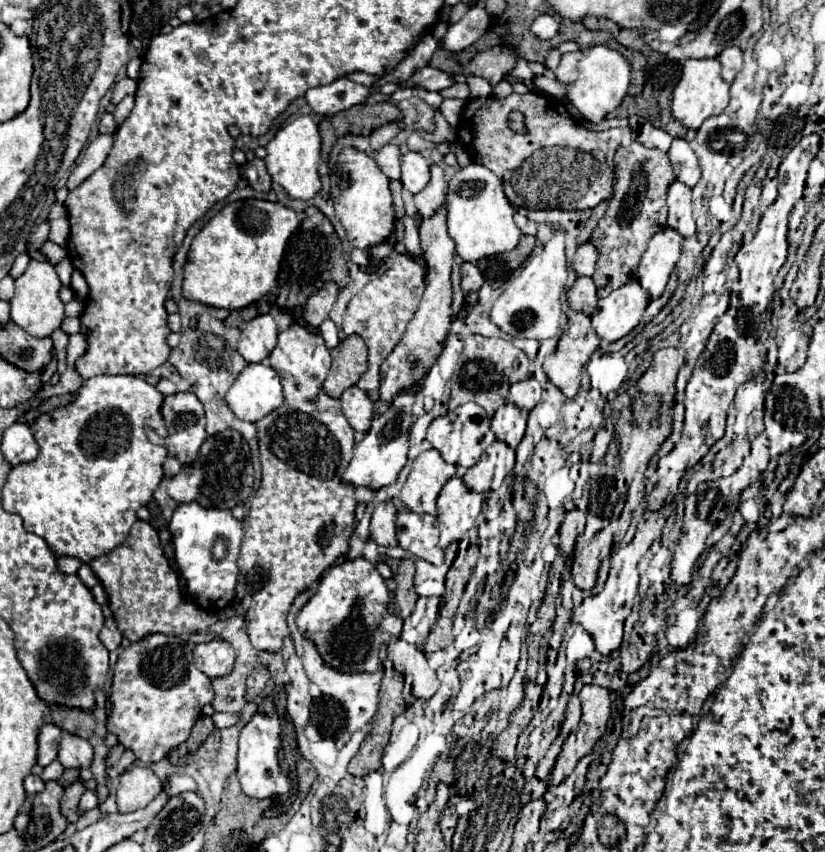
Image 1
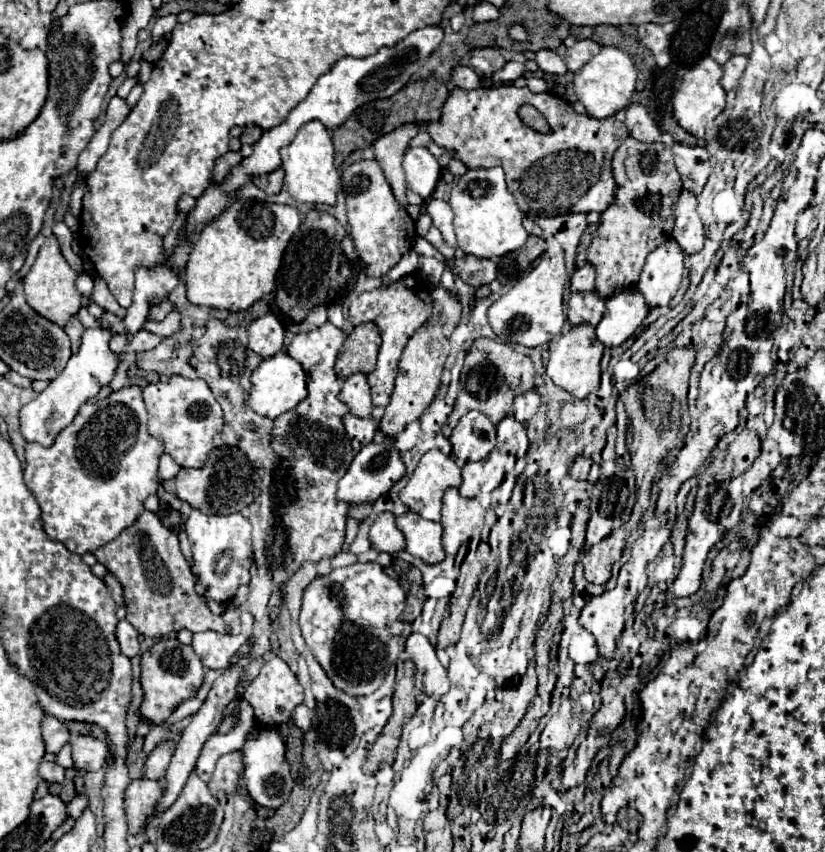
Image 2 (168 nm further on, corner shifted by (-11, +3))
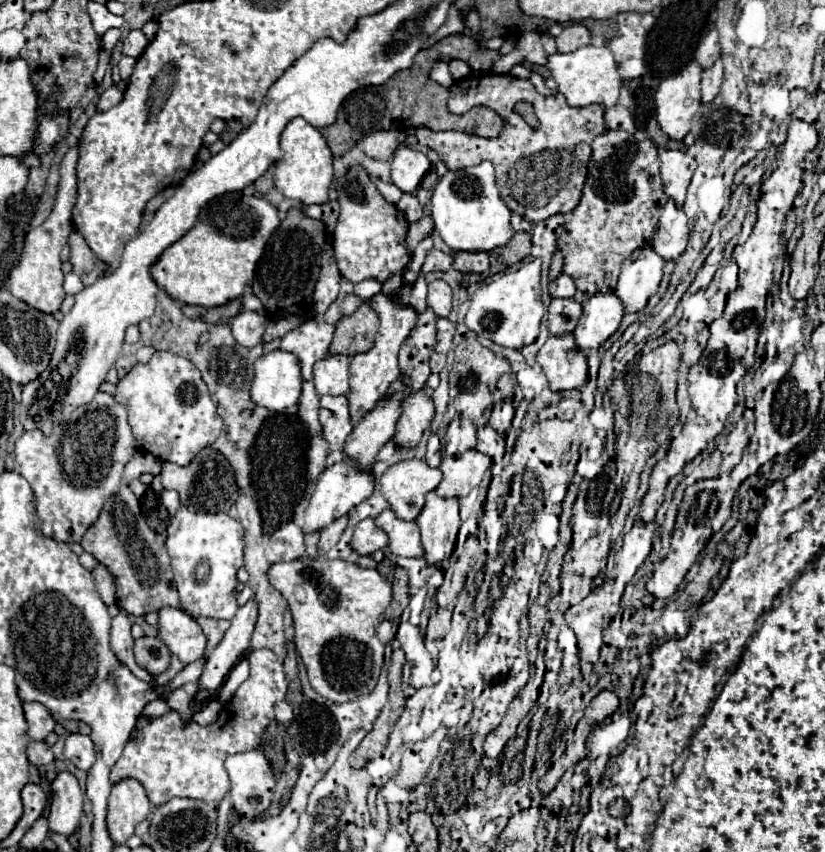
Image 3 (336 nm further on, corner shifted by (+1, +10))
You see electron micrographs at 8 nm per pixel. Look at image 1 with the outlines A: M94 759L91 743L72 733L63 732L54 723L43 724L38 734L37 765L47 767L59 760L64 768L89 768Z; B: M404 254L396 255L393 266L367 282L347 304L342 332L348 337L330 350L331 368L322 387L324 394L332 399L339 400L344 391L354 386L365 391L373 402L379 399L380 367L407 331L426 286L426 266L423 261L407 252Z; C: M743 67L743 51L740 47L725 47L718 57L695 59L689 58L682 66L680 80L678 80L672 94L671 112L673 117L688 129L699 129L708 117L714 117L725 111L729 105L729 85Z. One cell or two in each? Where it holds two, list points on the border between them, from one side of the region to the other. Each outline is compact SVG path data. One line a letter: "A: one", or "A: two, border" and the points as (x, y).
A: two, border (64, 732), (58, 743), (58, 759)
B: two, border (348, 336), (351, 334), (358, 335), (367, 350), (367, 367), (356, 381), (356, 385)
C: two, border (718, 57), (721, 67), (720, 75), (728, 83)

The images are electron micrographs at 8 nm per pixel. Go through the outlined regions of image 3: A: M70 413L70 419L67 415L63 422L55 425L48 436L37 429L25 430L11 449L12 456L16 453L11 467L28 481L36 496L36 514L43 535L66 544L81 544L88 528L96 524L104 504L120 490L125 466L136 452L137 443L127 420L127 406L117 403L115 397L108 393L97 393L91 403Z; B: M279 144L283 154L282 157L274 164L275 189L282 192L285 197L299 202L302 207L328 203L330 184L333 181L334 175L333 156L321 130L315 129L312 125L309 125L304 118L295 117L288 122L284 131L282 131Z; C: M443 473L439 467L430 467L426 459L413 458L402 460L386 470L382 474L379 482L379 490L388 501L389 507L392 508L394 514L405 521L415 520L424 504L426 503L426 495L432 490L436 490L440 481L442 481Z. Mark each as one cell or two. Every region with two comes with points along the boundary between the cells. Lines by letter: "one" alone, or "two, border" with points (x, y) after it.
A: one
B: one
C: one

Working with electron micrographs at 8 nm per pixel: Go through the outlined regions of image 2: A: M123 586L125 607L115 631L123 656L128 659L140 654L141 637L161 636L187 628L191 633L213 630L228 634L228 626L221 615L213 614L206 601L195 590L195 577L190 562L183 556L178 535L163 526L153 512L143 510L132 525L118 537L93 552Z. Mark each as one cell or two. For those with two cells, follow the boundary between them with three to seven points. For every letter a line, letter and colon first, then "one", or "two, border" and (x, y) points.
A: two, border (122, 617), (131, 623), (140, 637)

